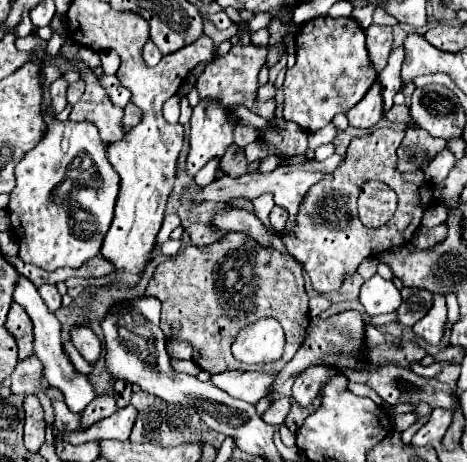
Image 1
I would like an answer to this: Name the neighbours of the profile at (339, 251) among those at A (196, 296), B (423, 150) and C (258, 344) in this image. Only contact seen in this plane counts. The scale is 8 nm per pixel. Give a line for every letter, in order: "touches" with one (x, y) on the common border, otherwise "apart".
A: touches (298, 260)
B: touches (396, 158)
C: apart

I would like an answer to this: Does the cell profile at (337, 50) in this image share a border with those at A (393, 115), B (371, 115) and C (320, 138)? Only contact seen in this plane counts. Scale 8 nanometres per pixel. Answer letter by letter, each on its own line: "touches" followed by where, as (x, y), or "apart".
A: apart
B: touches (361, 98)
C: touches (321, 128)

